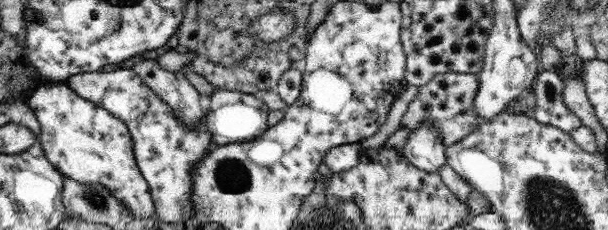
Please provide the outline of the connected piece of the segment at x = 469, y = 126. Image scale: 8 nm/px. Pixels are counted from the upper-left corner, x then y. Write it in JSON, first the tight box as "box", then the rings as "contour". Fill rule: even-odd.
{"box":[385,73,484,154],"contour":[[[444,73],[432,77],[425,85],[419,88],[417,98],[414,98],[402,118],[401,126],[385,142],[386,148],[403,154],[403,146],[418,125],[428,123],[441,131],[445,146],[466,140],[467,136],[484,121],[474,113],[474,101],[479,87],[479,77],[470,73]]]}

